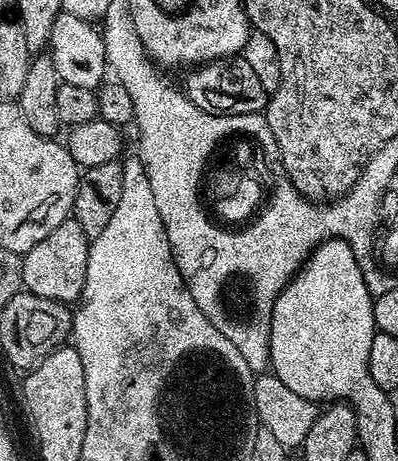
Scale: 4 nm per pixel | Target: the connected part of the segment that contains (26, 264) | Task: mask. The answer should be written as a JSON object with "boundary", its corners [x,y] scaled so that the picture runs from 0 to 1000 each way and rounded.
{"boundary":[[[183,473],[148,482],[148,490],[138,490],[138,499],[128,499],[128,508],[118,508],[118,516],[108,516],[108,525],[78,534],[78,542],[53,555],[60,631],[98,638],[98,646],[128,646],[156,655],[201,653],[204,631],[219,603],[226,527],[229,518],[209,503],[198,482]]]}

